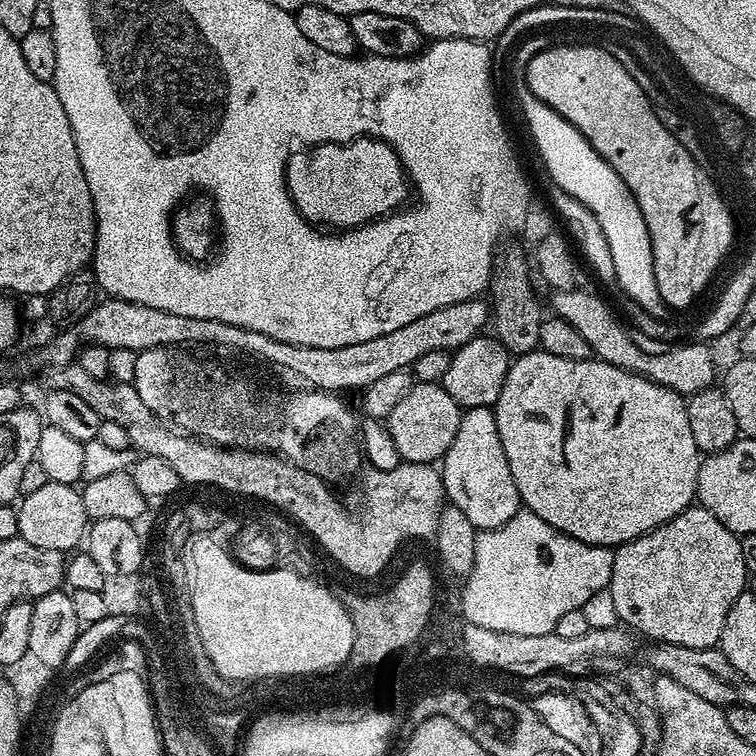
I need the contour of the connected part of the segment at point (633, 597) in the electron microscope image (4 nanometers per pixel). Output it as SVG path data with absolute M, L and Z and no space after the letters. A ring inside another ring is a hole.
M693 506L682 514L678 514L674 518L670 518L670 522L666 522L662 526L658 526L654 530L650 530L646 534L642 534L638 538L634 538L630 542L619 545L613 551L614 570L612 571L612 580L608 583L606 589L610 597L610 608L621 625L627 626L633 633L641 632L644 636L649 636L649 641L659 642L661 644L673 644L674 646L690 646L691 648L715 648L720 643L720 635L722 634L722 626L726 626L726 614L730 614L730 606L734 606L734 602L746 590L744 584L750 580L750 573L747 570L746 562L743 560L743 546L741 537L735 532L731 532L726 526L722 526L722 522L718 522L718 518L714 518L714 514L710 514L710 510Z

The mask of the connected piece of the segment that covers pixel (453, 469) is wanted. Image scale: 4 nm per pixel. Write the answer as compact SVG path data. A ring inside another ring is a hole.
M469 408L461 415L458 434L454 436L454 442L450 444L450 450L442 461L442 475L444 477L444 495L450 501L451 507L462 510L462 514L466 514L466 518L470 518L470 522L478 530L487 530L502 526L506 522L510 522L510 518L514 518L516 512L521 511L522 501L518 490L514 486L514 474L510 474L510 462L506 462L506 450L502 450L502 438L498 434L498 422L496 421L495 411L492 408Z

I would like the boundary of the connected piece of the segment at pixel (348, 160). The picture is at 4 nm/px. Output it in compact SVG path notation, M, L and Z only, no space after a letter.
M361 137L359 140L350 140L339 144L317 144L309 147L304 152L293 151L288 157L288 193L292 196L292 201L296 203L296 209L308 219L314 226L323 226L328 230L347 230L349 228L360 228L363 224L371 224L380 217L389 215L405 203L408 192L410 196L410 181L407 172L404 171L404 164L400 161L399 154L391 146L382 140L375 140L372 137Z

